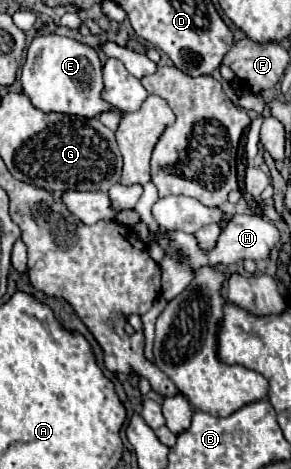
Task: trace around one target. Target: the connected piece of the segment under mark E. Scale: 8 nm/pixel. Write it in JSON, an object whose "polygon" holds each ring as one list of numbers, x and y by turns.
{"polygon":[[55,33,37,35,27,49,27,59,21,71,23,93,31,99,31,103,37,109,45,113,67,113,67,115,93,119,109,111,109,113,119,113,123,117,125,113,121,109,107,105,107,101,103,101,101,97,103,91,101,67,103,65,99,63,99,55,95,49]]}

